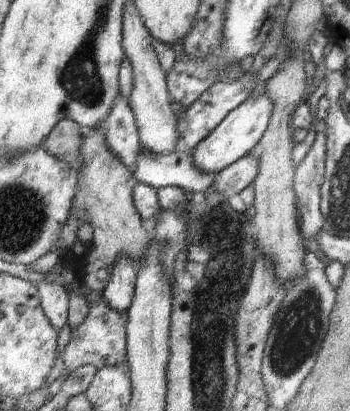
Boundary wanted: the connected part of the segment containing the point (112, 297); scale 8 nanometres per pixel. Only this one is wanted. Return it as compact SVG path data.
M120 256L114 265L107 287L102 291L111 309L125 314L129 311L135 291L137 262L129 256Z

